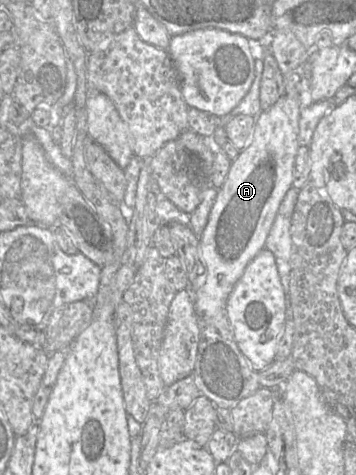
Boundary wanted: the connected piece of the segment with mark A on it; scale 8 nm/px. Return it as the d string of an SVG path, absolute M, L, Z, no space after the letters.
M284 95L280 97L279 100L270 108L264 111L261 111L255 118L252 135L251 135L250 141L248 142L248 145L246 146L244 150L240 151L240 153L238 154L238 157L235 159L235 161L231 163L231 166L227 174L227 177L224 181L224 184L222 185L220 189L218 189L217 197L209 213L208 222L206 224L206 227L203 233L199 237L200 253L201 253L203 262L206 266L206 271L207 271L206 281L200 289L196 290L195 292L192 292L194 296L195 310L198 316L201 317L202 321L216 316L219 312L225 312L225 306L226 306L227 300L231 292L233 291L236 283L238 282L238 280L241 278L242 274L244 273L245 268L265 246L267 235L274 222L280 203L282 202L286 192L292 187L295 156L300 146L298 143L299 116L300 116L301 107L304 105L305 102L306 100L302 100L302 97L291 98L291 97L287 97L286 95Z

